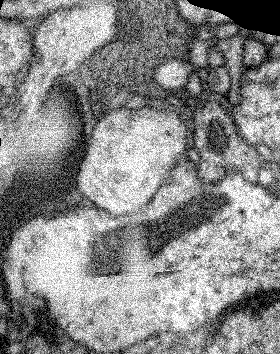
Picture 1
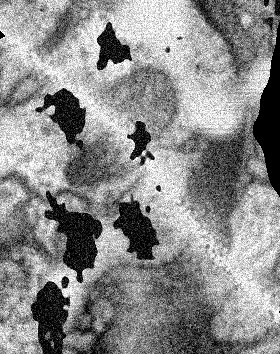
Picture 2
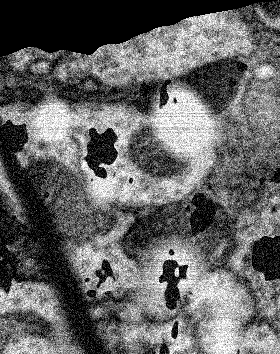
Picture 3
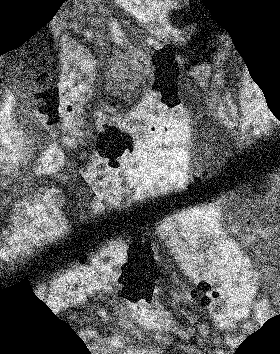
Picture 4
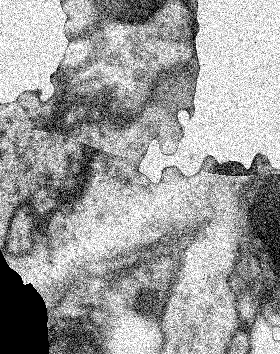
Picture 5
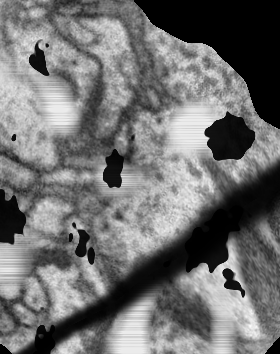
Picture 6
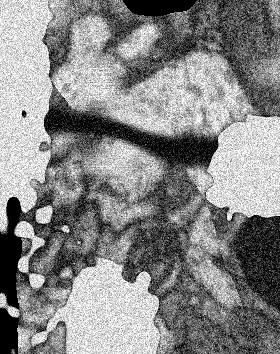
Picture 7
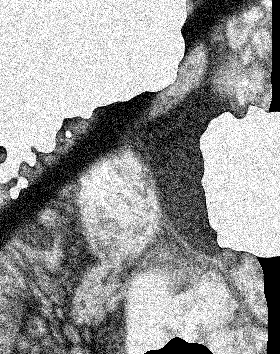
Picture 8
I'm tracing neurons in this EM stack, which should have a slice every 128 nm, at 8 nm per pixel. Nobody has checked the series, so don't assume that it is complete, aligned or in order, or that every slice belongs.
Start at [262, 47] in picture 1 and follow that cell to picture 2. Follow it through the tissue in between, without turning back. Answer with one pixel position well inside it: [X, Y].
[84, 342]

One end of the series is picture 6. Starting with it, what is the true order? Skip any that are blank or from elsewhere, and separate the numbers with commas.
6, 5, 4, 8, 1, 2, 7, 3

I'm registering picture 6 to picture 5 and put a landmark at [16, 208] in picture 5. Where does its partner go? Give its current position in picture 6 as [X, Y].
[213, 72]

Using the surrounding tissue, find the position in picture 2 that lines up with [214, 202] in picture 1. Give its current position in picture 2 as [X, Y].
[61, 185]

